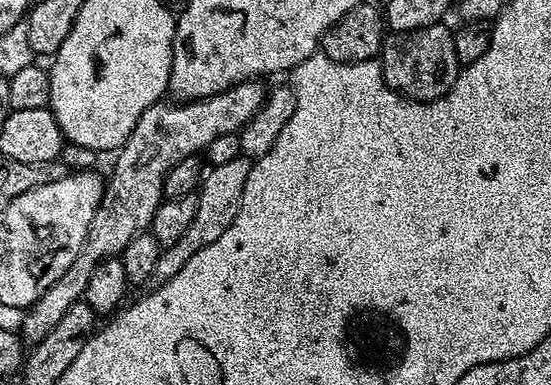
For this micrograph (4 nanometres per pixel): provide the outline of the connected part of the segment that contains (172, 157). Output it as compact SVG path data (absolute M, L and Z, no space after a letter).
M258 79L246 80L221 94L207 96L203 100L186 102L160 102L149 106L133 134L118 149L114 157L115 169L105 180L103 197L97 206L97 214L93 214L93 222L89 222L89 234L77 254L73 258L73 266L37 298L35 305L24 315L21 339L24 345L34 346L43 341L69 314L69 306L80 303L85 294L85 286L89 286L89 277L102 260L118 257L137 238L137 234L148 231L153 222L153 214L157 214L157 206L163 203L163 183L165 174L177 166L185 158L202 153L219 135L227 132L238 133L261 110L265 99L265 88Z

